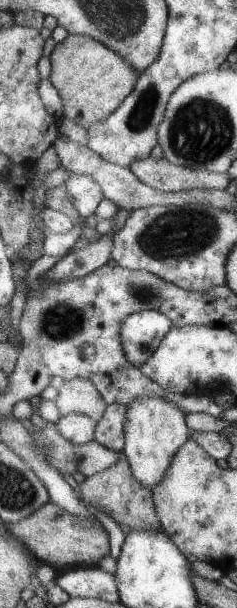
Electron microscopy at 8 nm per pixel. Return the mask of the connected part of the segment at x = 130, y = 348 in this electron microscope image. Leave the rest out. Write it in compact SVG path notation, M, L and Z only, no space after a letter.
M144 310L126 317L121 340L128 361L142 368L163 344L175 323L156 310Z

